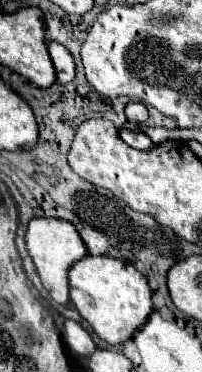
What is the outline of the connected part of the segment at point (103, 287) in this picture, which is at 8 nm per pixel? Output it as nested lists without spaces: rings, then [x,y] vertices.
[[[84,256],[70,268],[70,300],[92,330],[108,344],[126,342],[152,314],[152,290],[146,276],[122,258]]]

